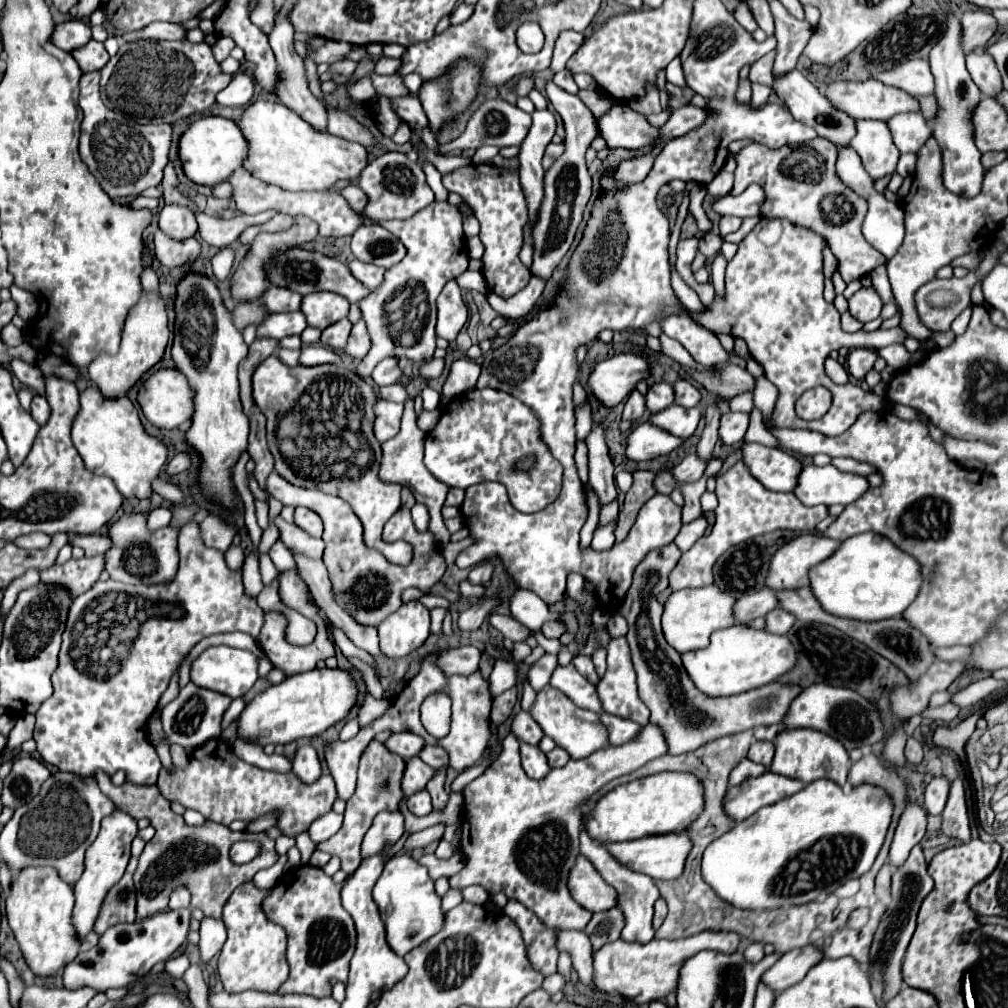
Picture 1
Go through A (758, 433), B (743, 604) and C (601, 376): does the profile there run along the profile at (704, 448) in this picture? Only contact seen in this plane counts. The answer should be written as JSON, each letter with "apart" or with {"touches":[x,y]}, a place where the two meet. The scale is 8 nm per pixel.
{"A":"apart","B":"apart","C":"apart"}

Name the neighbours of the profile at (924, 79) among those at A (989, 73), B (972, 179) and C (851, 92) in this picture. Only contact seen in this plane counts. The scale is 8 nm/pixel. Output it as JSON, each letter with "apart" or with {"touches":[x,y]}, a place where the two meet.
{"A":"apart","B":{"touches":[932,74]},"C":{"touches":[892,86]}}

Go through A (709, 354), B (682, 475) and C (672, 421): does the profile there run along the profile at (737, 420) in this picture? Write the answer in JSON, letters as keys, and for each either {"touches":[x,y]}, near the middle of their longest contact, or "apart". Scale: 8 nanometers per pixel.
{"A":"apart","B":"apart","C":"apart"}

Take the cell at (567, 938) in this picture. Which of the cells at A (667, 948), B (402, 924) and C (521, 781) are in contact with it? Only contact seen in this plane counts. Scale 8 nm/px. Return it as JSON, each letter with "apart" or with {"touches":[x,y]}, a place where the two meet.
{"A":{"touches":[592,968]},"B":"apart","C":{"touches":[569,929]}}

